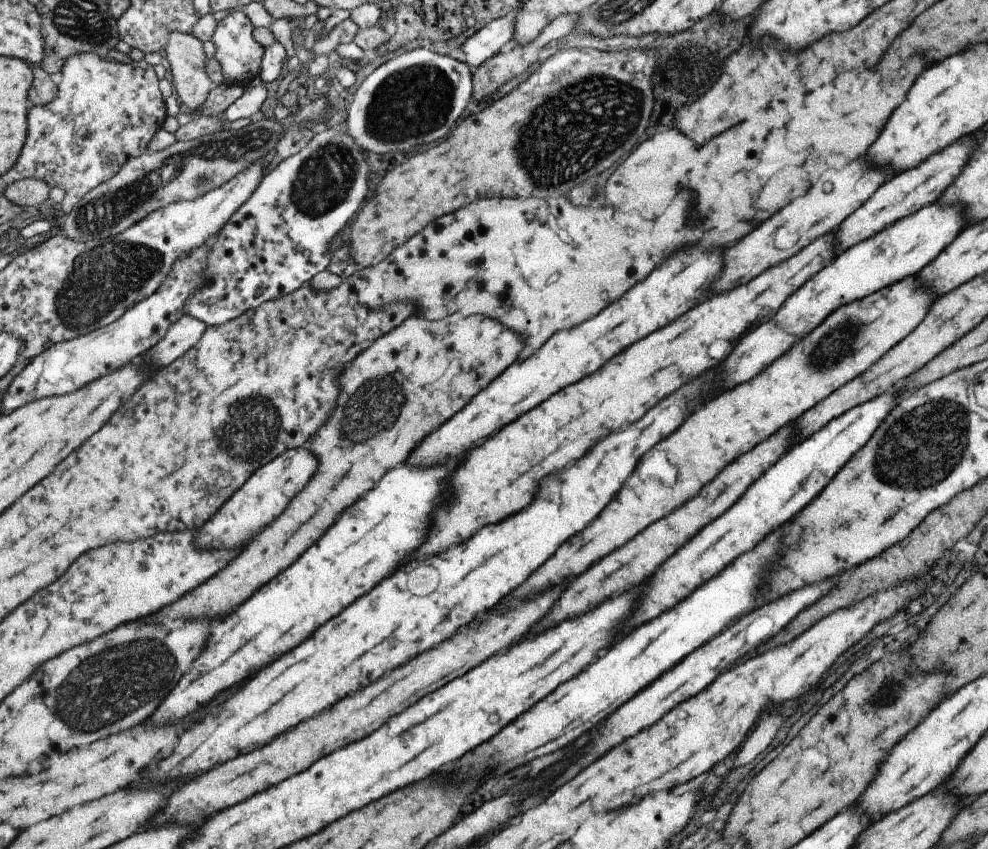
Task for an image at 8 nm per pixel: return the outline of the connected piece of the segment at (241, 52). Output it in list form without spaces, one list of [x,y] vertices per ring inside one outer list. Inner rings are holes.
[[[232,12],[216,24],[216,31],[211,42],[216,48],[214,58],[222,68],[223,83],[245,85],[251,78],[259,74],[265,47],[254,40],[253,30],[252,22],[243,12]]]

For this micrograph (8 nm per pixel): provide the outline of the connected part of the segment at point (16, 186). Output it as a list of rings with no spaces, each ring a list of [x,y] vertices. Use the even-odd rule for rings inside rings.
[[[26,178],[8,184],[4,190],[9,202],[26,208],[40,206],[49,199],[50,186],[45,180]]]

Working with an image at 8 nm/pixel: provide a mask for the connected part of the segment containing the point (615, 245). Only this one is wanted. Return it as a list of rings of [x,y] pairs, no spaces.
[[[684,190],[674,202],[654,220],[648,220],[638,211],[624,211],[610,205],[605,207],[575,207],[567,198],[530,197],[477,199],[468,206],[442,215],[418,232],[408,242],[396,248],[376,266],[359,268],[350,278],[350,286],[358,296],[358,304],[378,310],[396,300],[414,302],[417,313],[427,320],[443,320],[456,312],[464,317],[485,315],[502,322],[506,328],[522,334],[524,348],[518,360],[526,360],[548,338],[560,330],[569,330],[601,312],[610,302],[624,296],[634,284],[658,268],[668,256],[698,244],[702,250],[727,249],[756,229],[758,222],[737,221],[724,232],[702,232],[688,228],[690,194]]]

